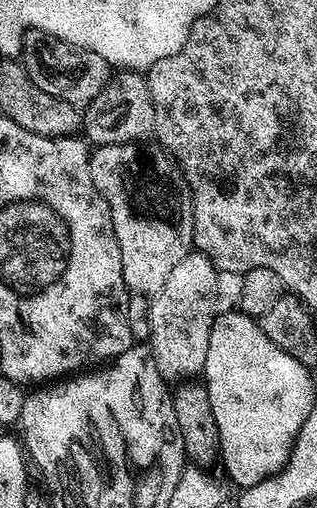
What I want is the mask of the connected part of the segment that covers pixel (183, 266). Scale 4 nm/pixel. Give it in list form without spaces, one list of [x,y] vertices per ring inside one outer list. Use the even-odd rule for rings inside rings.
[[[189,252],[177,265],[161,292],[157,292],[149,302],[151,336],[149,349],[157,364],[157,372],[168,383],[179,384],[184,380],[195,380],[205,368],[205,356],[209,352],[209,332],[215,323],[217,307],[215,293],[219,290],[220,271],[204,254]]]

